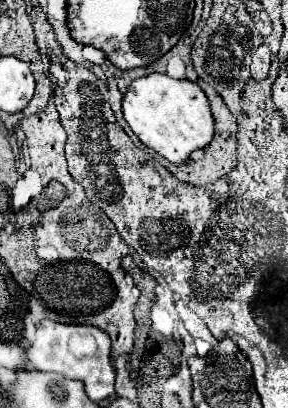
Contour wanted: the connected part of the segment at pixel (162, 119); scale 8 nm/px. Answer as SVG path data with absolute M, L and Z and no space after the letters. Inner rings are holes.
M149 74L131 82L123 96L123 116L135 136L159 156L175 166L189 164L191 152L209 146L215 132L215 120L209 98L191 80L175 80L165 74Z

